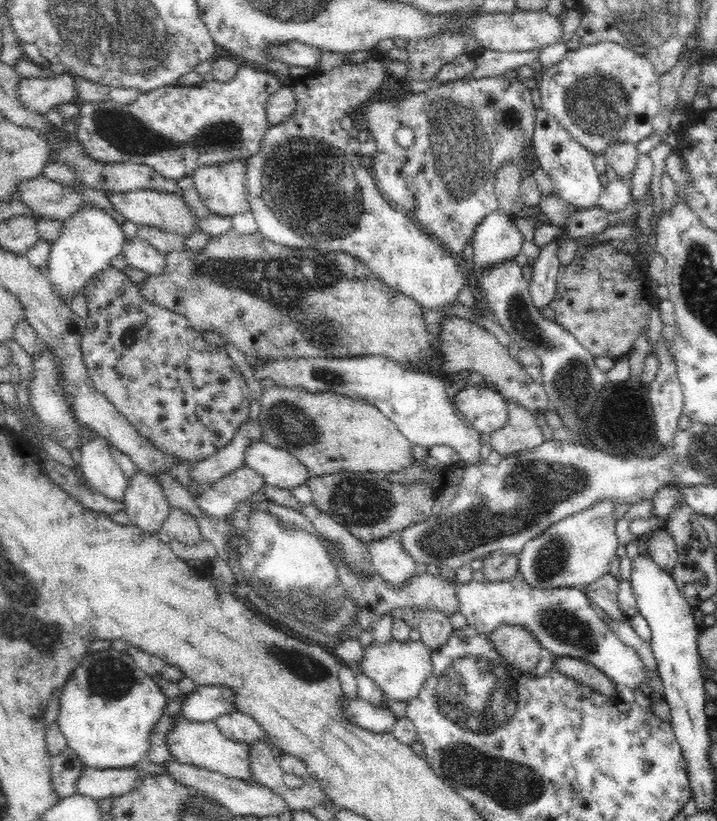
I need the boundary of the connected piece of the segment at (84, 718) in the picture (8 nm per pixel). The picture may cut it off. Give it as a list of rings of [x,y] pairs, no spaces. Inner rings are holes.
[[[113,648],[86,654],[59,695],[56,723],[78,758],[98,770],[133,767],[150,750],[150,734],[164,716],[168,698],[124,651]]]

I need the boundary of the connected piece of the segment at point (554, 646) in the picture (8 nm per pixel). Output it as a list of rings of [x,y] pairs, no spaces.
[[[522,573],[504,582],[455,583],[459,612],[466,617],[468,626],[489,636],[498,626],[523,626],[529,630],[537,644],[555,657],[576,658],[596,666],[616,685],[633,691],[649,692],[649,674],[640,661],[638,652],[624,644],[598,616],[593,603],[584,590],[576,587],[537,587],[525,582]]]

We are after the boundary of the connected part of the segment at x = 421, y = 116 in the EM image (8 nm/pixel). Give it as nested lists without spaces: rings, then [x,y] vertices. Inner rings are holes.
[[[504,75],[497,78],[462,78],[461,80],[452,80],[445,84],[435,84],[429,90],[409,94],[402,101],[400,99],[391,99],[389,101],[372,102],[366,110],[366,126],[368,126],[370,134],[376,139],[376,154],[372,158],[374,174],[376,178],[376,186],[379,187],[383,197],[395,207],[399,212],[406,213],[416,225],[425,233],[432,235],[436,241],[444,244],[446,248],[450,248],[452,252],[460,254],[467,242],[472,242],[473,234],[476,226],[478,226],[484,218],[489,214],[496,212],[498,209],[497,196],[495,195],[495,177],[501,166],[508,161],[514,161],[523,168],[523,177],[532,176],[532,172],[538,168],[534,161],[525,159],[524,150],[532,148],[533,130],[536,121],[536,112],[533,101],[532,92],[523,86],[521,82],[514,79],[508,79]],[[401,126],[408,126],[414,133],[412,148],[405,149],[396,142],[396,130]]]

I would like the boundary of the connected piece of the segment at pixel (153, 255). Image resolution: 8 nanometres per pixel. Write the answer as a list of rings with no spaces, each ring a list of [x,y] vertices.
[[[138,236],[134,240],[125,241],[122,254],[129,267],[138,268],[149,275],[162,274],[166,268],[164,254]]]

